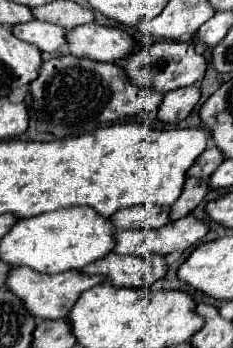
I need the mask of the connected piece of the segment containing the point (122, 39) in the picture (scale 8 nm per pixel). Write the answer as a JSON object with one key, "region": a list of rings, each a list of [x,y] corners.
{"region":[[[86,23],[66,33],[66,45],[70,55],[114,63],[130,53],[132,39],[118,27]]]}

